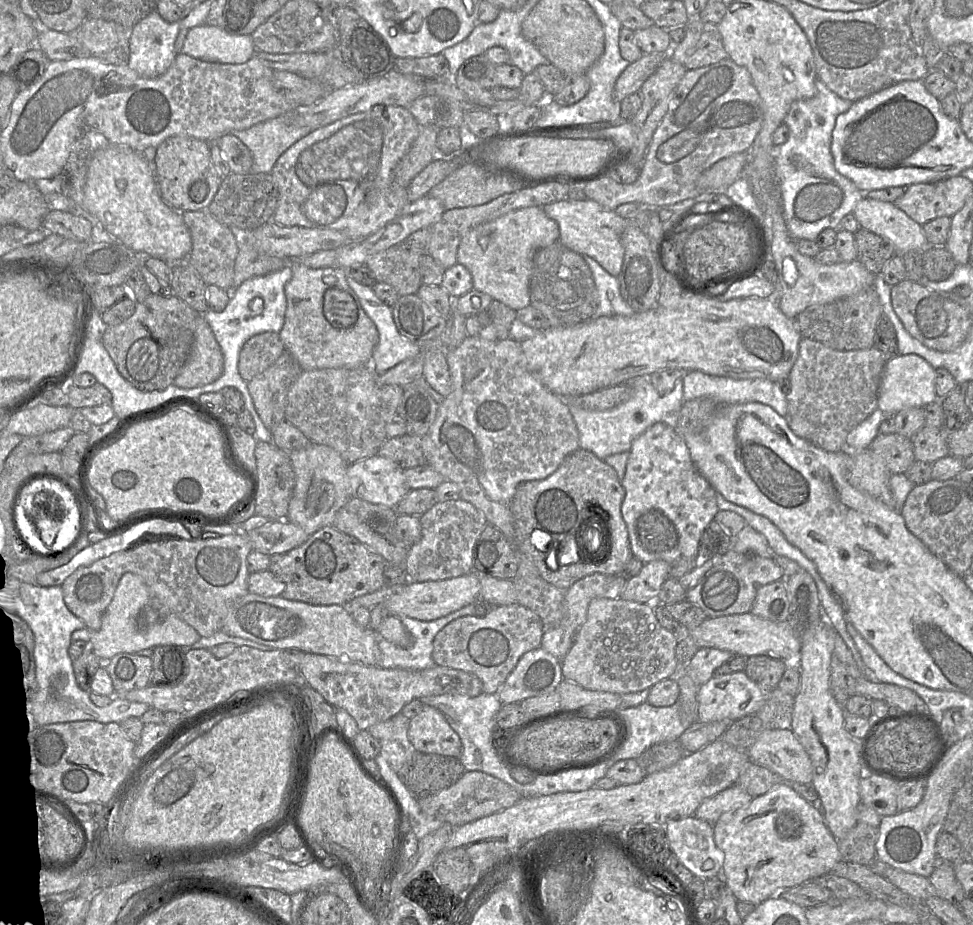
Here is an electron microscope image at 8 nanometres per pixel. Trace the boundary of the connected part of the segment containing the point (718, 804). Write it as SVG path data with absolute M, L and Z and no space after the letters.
M735 784L704 800L697 808L695 816L714 825L723 814L746 806L752 798Z

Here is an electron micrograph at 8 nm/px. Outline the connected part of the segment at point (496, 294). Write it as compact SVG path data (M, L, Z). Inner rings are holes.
M527 207L509 212L492 221L477 225L461 238L457 261L472 275L473 288L518 311L531 304L530 282L533 259L538 250L559 241L559 226L540 207Z

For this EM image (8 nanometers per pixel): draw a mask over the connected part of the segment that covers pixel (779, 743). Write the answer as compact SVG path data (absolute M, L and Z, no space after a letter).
M790 729L765 730L747 751L749 761L762 766L789 784L811 784L811 760Z

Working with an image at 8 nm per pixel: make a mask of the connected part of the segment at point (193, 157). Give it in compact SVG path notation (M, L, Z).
M173 136L156 147L154 160L156 184L166 201L182 211L207 210L223 180L211 159L209 142Z

